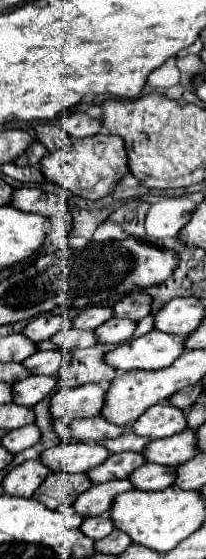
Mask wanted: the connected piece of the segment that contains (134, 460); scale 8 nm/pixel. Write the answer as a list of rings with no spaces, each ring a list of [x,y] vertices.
[[[139,452],[111,454],[103,464],[89,470],[89,478],[95,484],[103,484],[103,482],[109,482],[109,480],[119,480],[119,478],[129,478],[131,472],[137,470],[139,466],[143,466],[145,462],[147,462],[145,456],[139,454]]]

